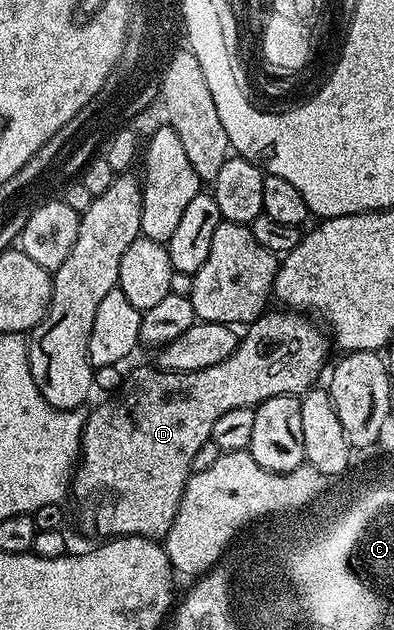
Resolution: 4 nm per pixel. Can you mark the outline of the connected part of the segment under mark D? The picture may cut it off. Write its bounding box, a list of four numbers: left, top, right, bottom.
[71,310,331,540]

